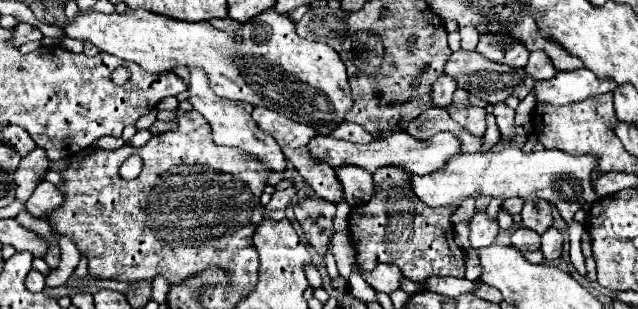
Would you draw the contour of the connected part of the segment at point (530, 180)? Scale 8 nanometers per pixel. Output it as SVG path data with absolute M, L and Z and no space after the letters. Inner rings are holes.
M506 146L498 152L478 152L478 154L458 154L450 158L450 164L442 172L432 172L430 176L410 176L410 186L414 194L424 200L430 208L458 208L466 198L492 196L492 198L522 198L522 200L548 200L558 208L564 222L570 224L574 214L584 204L594 204L598 196L590 186L590 174L596 166L594 156L570 156L556 150L536 150L524 154L516 146Z

